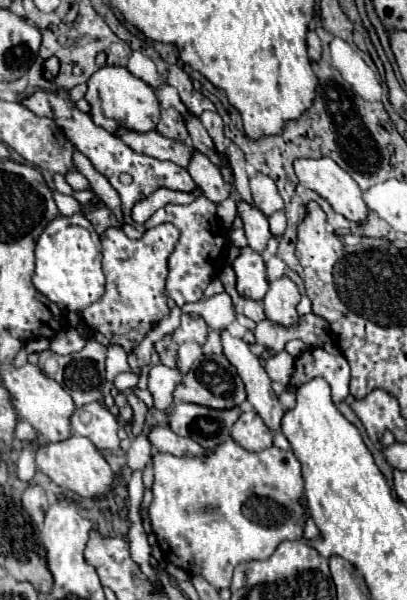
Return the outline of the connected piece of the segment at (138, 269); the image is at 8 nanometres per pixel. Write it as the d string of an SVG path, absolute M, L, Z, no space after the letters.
M159 224L143 234L139 240L129 240L121 228L107 228L101 234L103 244L103 272L107 278L105 294L81 310L81 318L89 334L103 346L121 346L127 354L143 342L143 338L155 328L163 318L169 316L165 278L167 278L167 258L179 240L177 228L173 224Z

